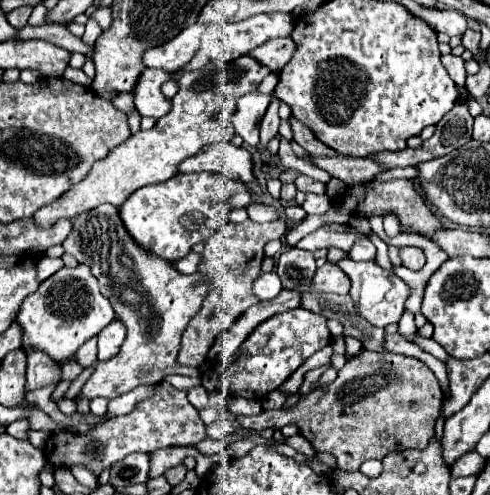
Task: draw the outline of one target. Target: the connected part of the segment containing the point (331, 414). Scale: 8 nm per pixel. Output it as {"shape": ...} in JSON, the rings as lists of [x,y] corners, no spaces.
{"shape":[[[364,351],[338,371],[334,383],[316,387],[302,399],[302,437],[314,445],[320,463],[333,469],[338,461],[338,469],[358,471],[364,461],[382,459],[394,449],[426,449],[440,405],[438,379],[420,359]]]}

